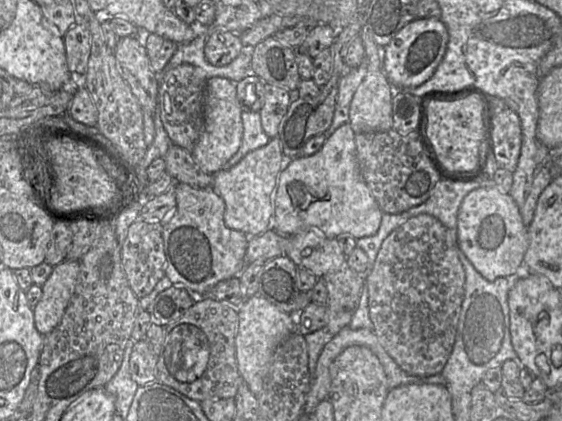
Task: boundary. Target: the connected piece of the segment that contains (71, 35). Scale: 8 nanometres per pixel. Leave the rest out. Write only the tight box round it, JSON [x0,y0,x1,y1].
[64,16,91,75]

